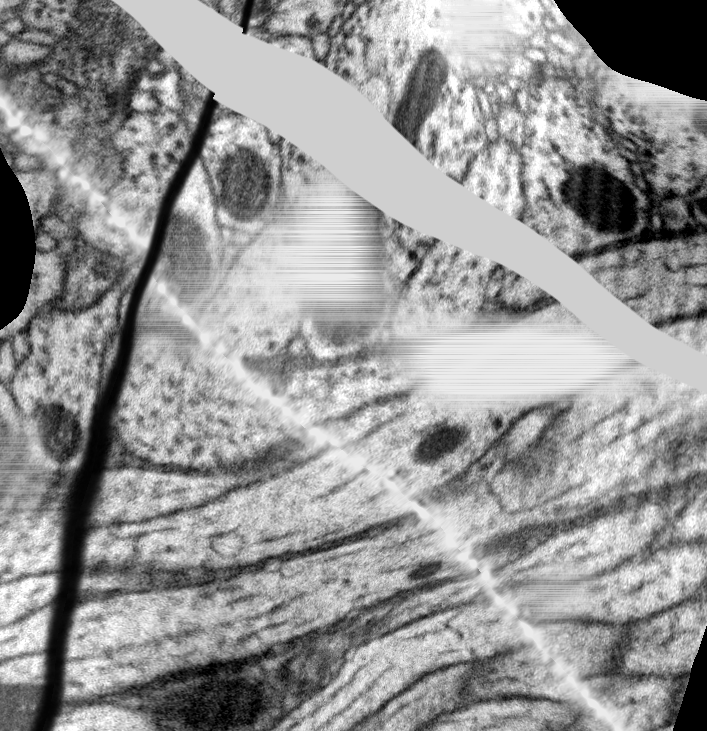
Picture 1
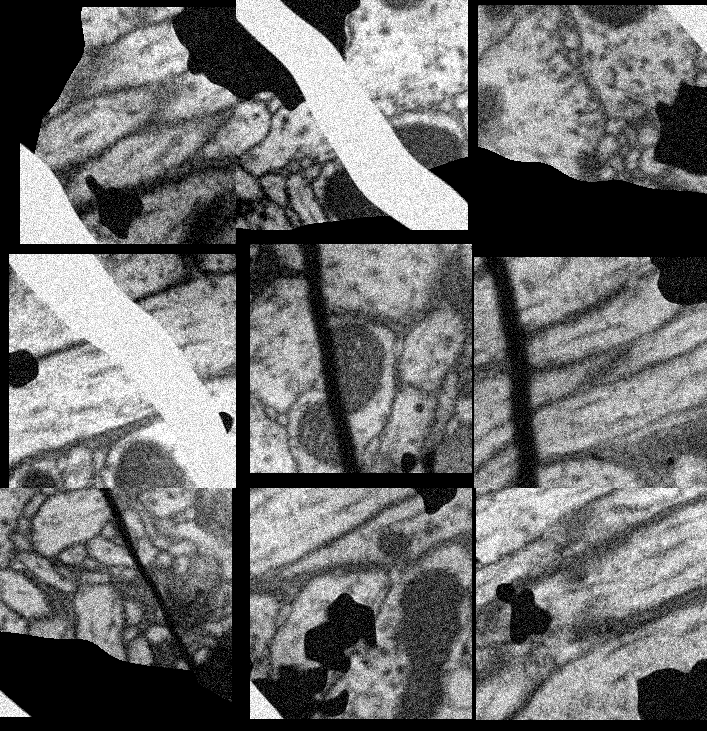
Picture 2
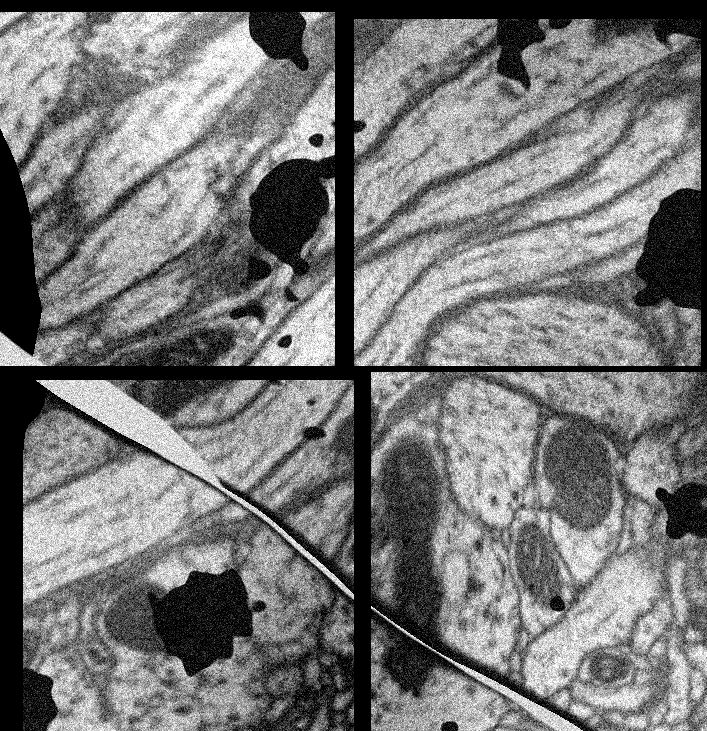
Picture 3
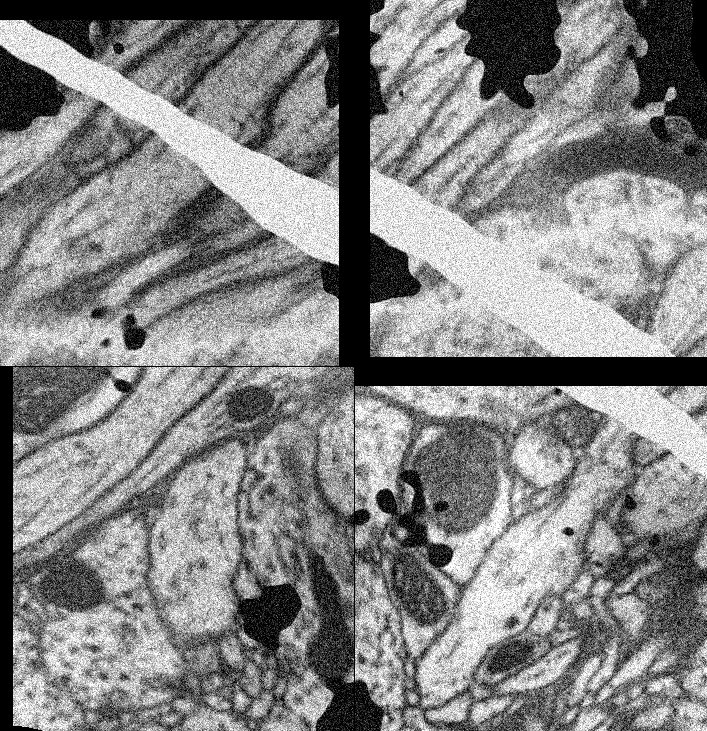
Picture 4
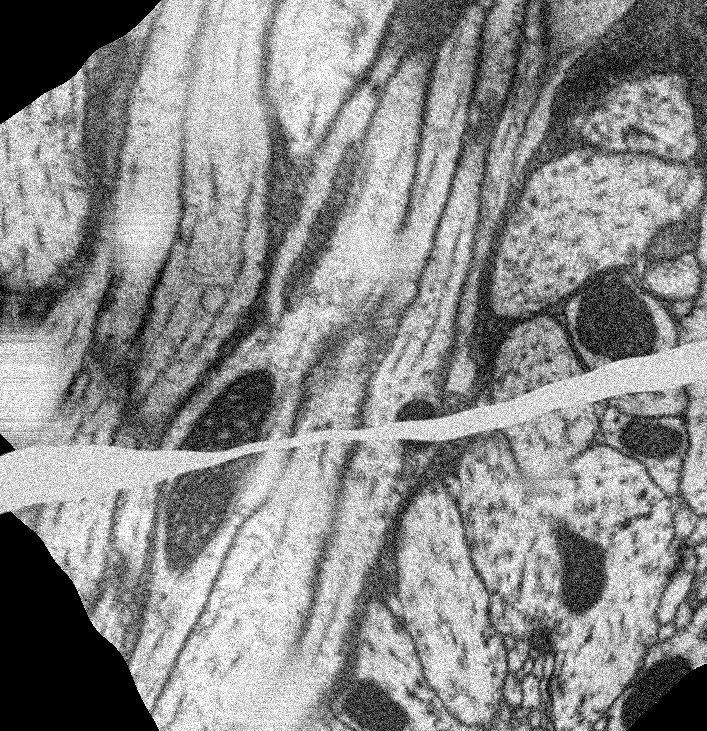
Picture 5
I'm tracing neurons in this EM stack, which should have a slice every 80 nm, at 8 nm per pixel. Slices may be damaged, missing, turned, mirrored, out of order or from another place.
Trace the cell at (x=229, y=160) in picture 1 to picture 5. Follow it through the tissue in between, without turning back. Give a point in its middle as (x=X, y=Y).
(x=659, y=442)

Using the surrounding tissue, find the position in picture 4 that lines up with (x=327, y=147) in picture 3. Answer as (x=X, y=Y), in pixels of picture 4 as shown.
(x=185, y=174)

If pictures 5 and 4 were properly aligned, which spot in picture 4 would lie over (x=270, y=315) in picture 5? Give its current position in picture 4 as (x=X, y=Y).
(x=122, y=288)

